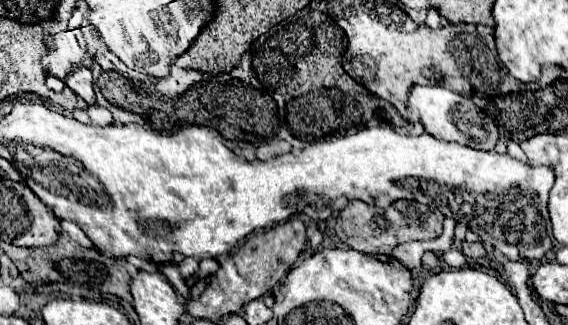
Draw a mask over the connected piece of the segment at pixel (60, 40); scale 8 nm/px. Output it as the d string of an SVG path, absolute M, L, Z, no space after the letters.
M68 29L54 35L54 43L48 53L42 55L40 63L46 75L64 79L86 55L86 43L80 29Z

